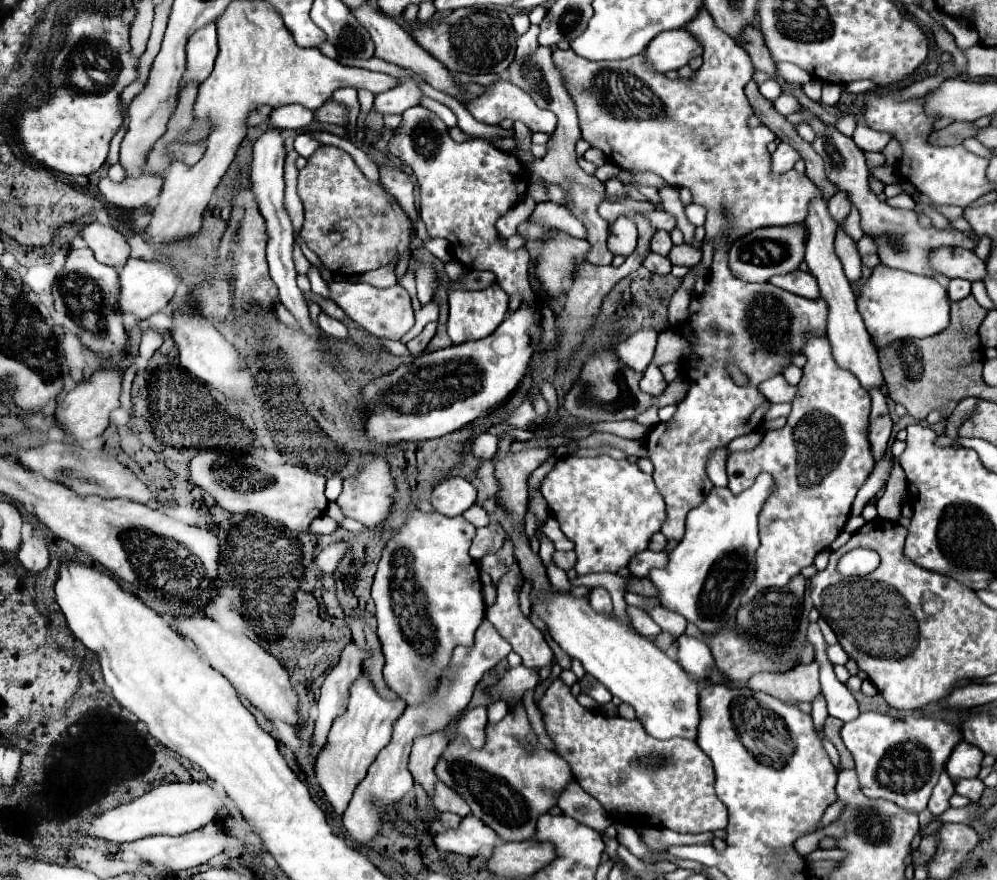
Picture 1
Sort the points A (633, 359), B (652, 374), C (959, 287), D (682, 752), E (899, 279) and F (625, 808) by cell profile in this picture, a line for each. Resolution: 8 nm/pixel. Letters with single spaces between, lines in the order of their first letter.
A
B
C
D F
E

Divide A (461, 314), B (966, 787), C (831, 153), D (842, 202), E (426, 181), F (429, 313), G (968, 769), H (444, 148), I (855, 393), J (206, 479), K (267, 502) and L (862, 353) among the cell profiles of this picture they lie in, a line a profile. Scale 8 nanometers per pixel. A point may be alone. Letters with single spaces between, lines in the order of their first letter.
A
B
C
D
E H
F
G
I
J K
L

